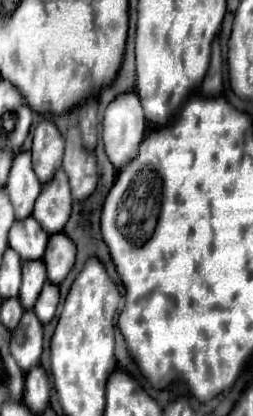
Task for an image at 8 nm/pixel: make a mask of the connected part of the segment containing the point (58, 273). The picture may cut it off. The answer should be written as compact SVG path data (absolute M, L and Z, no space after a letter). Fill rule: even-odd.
M53 234L49 238L43 262L47 266L49 282L61 284L75 264L75 244L65 234Z

